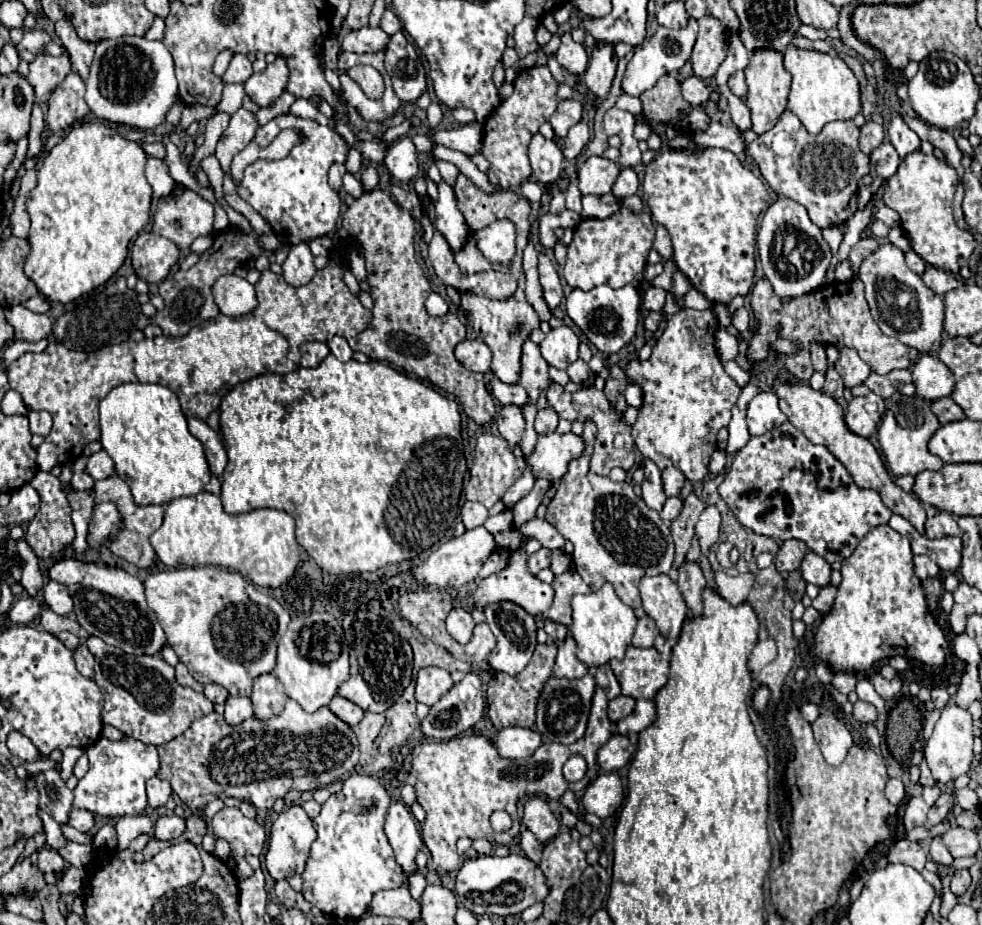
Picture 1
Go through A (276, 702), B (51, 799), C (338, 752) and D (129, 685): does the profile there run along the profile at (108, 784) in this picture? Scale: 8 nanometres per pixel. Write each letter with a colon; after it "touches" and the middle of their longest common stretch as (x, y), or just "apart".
A: apart
B: touches (73, 799)
C: touches (159, 760)
D: touches (140, 740)

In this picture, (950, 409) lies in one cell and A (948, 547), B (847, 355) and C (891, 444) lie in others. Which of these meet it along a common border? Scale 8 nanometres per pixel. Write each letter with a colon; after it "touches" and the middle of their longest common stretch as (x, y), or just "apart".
A: apart
B: apart
C: touches (934, 414)

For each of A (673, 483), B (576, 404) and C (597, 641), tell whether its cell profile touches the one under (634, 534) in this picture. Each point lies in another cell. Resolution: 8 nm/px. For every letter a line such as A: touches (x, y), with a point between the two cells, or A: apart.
A: apart
B: touches (592, 449)
C: touches (615, 594)

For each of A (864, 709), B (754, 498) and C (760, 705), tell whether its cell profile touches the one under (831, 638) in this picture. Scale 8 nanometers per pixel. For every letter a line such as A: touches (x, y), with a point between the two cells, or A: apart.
A: apart
B: touches (861, 540)
C: apart

